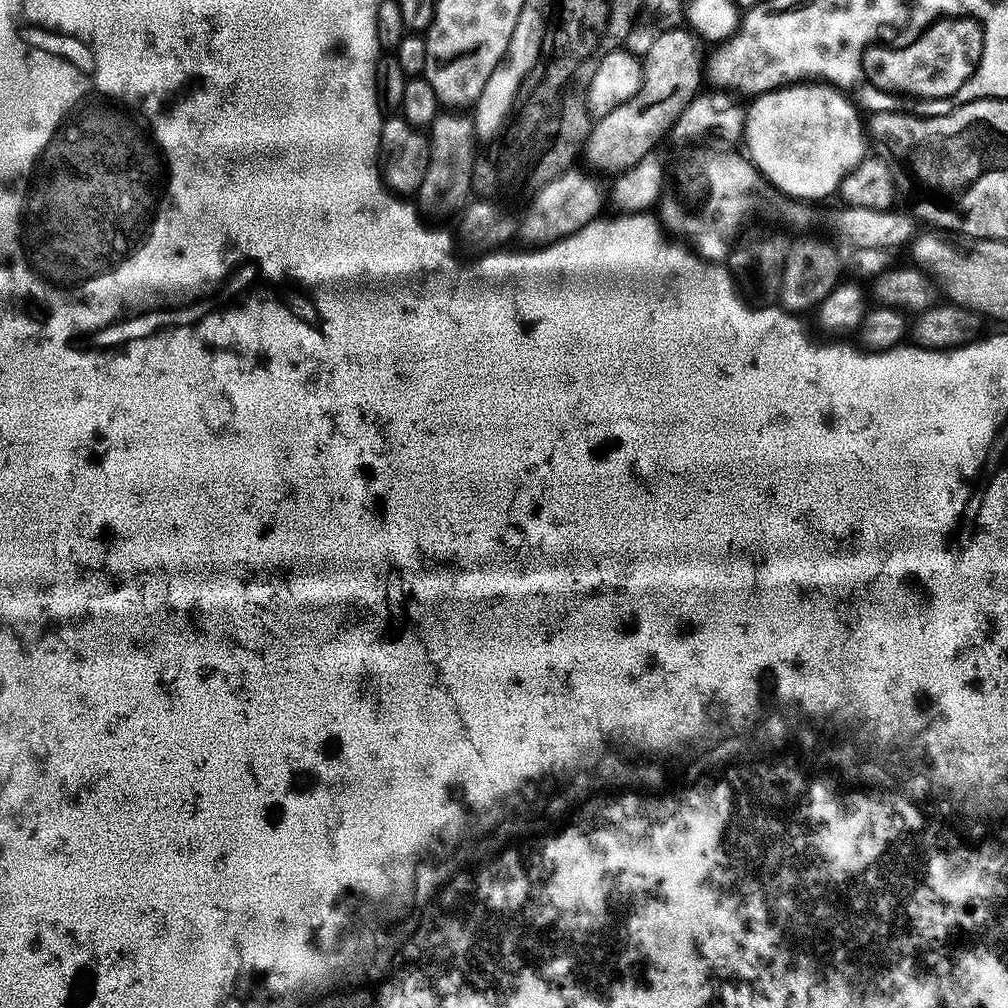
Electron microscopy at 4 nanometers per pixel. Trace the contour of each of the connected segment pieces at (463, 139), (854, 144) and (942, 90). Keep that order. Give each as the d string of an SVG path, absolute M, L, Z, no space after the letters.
M456 110L441 111L436 121L432 123L428 136L428 165L426 178L422 178L422 186L418 193L419 211L424 214L429 212L432 216L455 217L469 203L472 163L475 165L477 160L478 141L471 115L461 114Z
M801 82L786 88L776 88L773 92L762 92L747 105L744 118L742 140L748 143L746 155L761 177L773 189L785 192L788 198L796 202L820 200L837 191L840 183L863 162L866 155L866 128L861 113L843 91L823 82Z
M971 16L941 18L908 44L867 48L864 52L864 79L878 90L905 98L933 100L952 96L977 75L983 49L984 30L978 20Z

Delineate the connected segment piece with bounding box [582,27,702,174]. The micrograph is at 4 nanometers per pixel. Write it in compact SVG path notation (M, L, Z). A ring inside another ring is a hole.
M683 27L660 32L654 38L654 46L650 46L642 58L644 73L638 94L591 125L582 153L590 167L611 174L628 171L649 156L652 147L671 130L672 123L683 117L688 103L701 91L702 68L700 72L700 52L696 44L697 37Z

